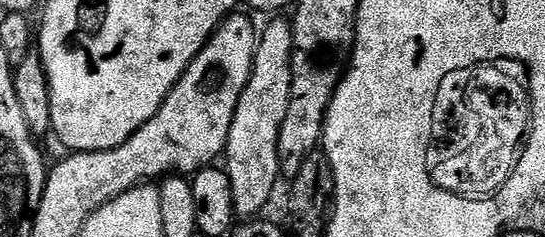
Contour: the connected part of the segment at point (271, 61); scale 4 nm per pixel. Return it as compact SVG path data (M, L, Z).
M277 16L266 30L260 31L257 39L257 51L251 68L251 76L247 80L247 88L243 88L243 96L239 96L239 104L235 108L235 120L231 124L229 139L223 155L223 169L231 180L233 193L233 209L241 220L253 220L257 214L273 198L273 189L281 178L279 164L279 128L283 128L283 120L287 117L287 104L291 100L291 64L293 63L293 27L284 17Z

